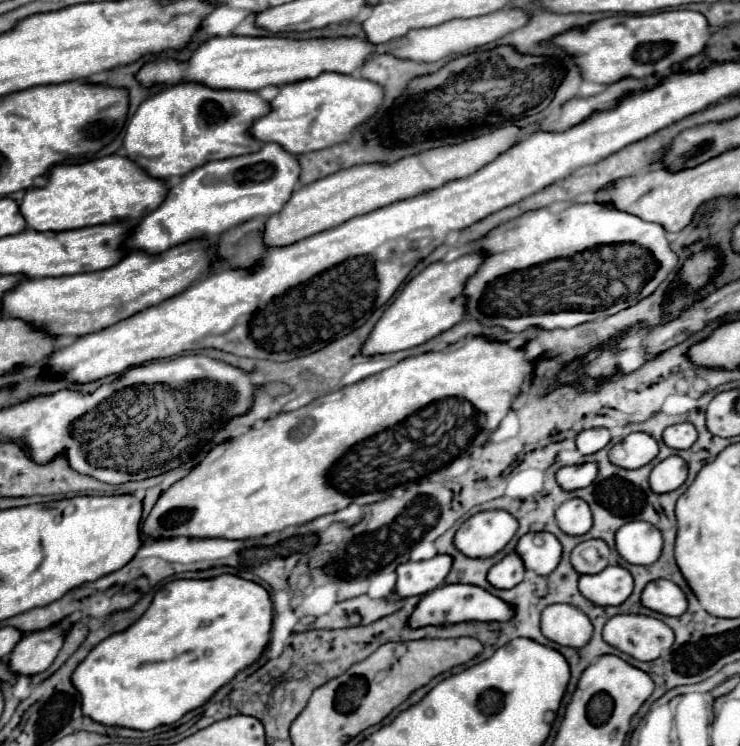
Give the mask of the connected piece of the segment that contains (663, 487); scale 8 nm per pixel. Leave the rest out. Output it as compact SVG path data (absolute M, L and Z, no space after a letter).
M669 456L663 462L659 462L651 476L649 476L649 486L655 494L667 494L677 490L687 478L687 464L679 456Z

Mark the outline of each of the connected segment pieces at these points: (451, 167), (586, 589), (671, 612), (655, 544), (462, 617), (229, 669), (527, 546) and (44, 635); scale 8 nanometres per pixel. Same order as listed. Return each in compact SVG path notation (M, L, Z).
M505 124L463 142L443 144L443 146L435 146L435 148L429 148L411 156L403 156L391 164L373 162L373 164L359 164L347 170L339 170L313 184L297 188L291 200L283 206L283 210L273 214L267 220L263 240L271 248L287 246L307 236L313 236L317 232L335 228L355 216L363 216L367 212L373 212L377 208L383 208L399 200L427 194L435 188L441 188L443 184L451 180L467 178L475 174L479 168L491 164L497 156L507 152L513 144L517 144L523 138L523 132L525 130L517 124Z
M607 566L595 576L581 576L579 592L595 606L621 606L633 592L633 578L621 566Z
M653 580L641 594L641 604L665 616L681 616L687 610L687 598L681 588L669 580Z
M629 522L617 530L615 548L625 562L649 566L657 562L663 548L663 538L653 524Z
M445 584L445 586L431 590L429 594L425 594L419 600L419 604L415 606L415 610L411 612L411 616L407 620L407 626L417 630L417 628L425 628L425 626L447 626L447 624L459 624L459 622L469 622L469 620L505 622L509 618L511 618L511 606L505 604L503 600L495 598L493 594L485 592L483 588L475 588L471 584Z
M233 574L165 584L147 612L131 628L99 642L71 674L71 682L81 694L83 714L103 726L133 730L153 730L161 724L177 722L189 710L205 704L239 670L261 656L271 632L271 610L273 606L263 586Z
M549 532L521 536L515 552L523 560L525 568L533 570L537 576L549 576L561 560L561 544Z
M59 624L47 630L25 634L9 656L11 670L17 674L29 674L29 676L47 670L63 646L65 634L67 634L67 628Z

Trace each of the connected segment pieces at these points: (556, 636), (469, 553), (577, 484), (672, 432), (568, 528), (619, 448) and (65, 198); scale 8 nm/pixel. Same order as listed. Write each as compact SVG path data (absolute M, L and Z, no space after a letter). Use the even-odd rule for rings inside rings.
M551 604L541 614L541 632L555 644L583 648L593 636L593 624L571 604Z
M505 510L479 512L455 532L455 548L467 558L493 558L517 532L517 520Z
M579 464L579 466L565 466L557 472L557 484L565 490L579 490L589 486L597 476L597 464Z
M689 422L675 424L663 432L663 442L675 450L687 450L693 446L695 440L697 440L697 430Z
M579 498L563 502L555 512L555 520L557 520L559 528L569 536L583 536L593 526L591 510L589 510L587 502L579 500Z
M635 432L609 450L609 462L625 470L637 470L649 464L657 456L657 452L659 446L651 436Z
M111 154L105 158L97 158L85 164L59 164L51 170L49 182L45 188L31 188L27 190L23 202L21 202L21 214L27 220L27 226L39 232L53 230L75 230L75 228L85 228L85 226L97 226L97 224L109 224L115 220L139 220L145 216L145 212L153 212L159 208L159 204L167 198L169 186L161 178L149 176L139 164L129 160L127 156L121 154Z

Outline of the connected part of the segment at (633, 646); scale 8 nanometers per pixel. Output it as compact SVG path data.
M633 614L613 616L603 628L603 638L613 648L641 662L657 660L675 642L673 630L665 622Z

